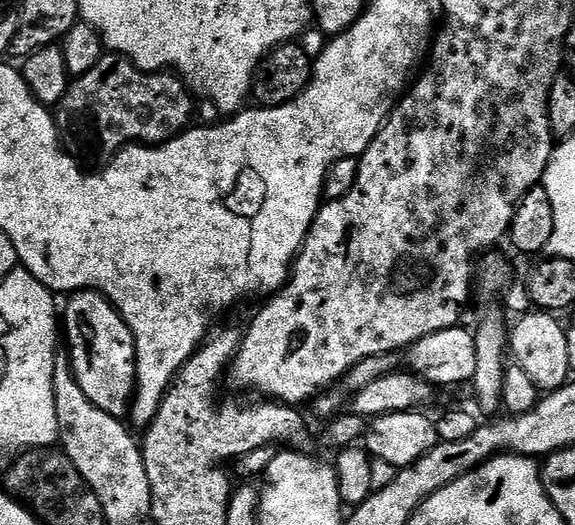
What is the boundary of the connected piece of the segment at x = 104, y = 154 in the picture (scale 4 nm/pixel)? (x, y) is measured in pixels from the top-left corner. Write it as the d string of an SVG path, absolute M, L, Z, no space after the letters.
M108 52L90 72L69 81L66 96L54 107L56 131L60 133L63 149L73 158L111 160L125 146L154 146L189 129L192 101L192 91L175 73L149 72L138 68L129 58Z

